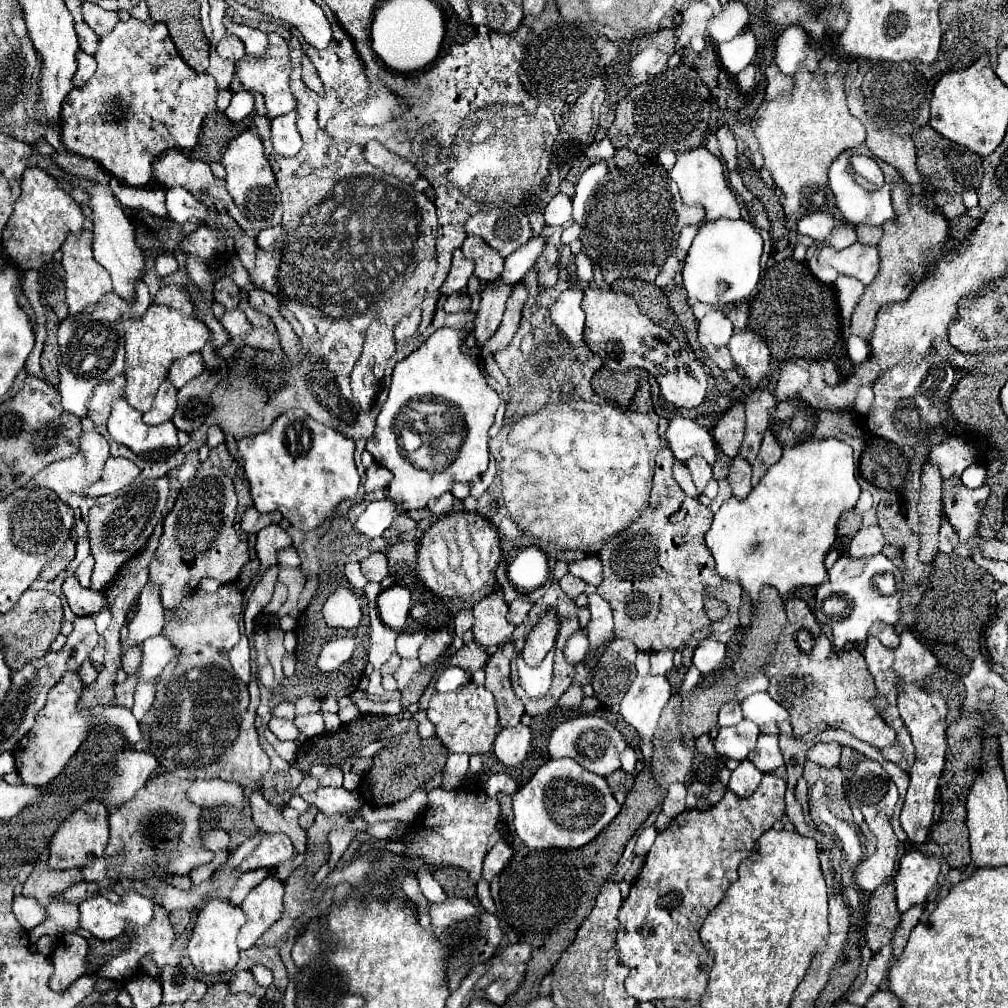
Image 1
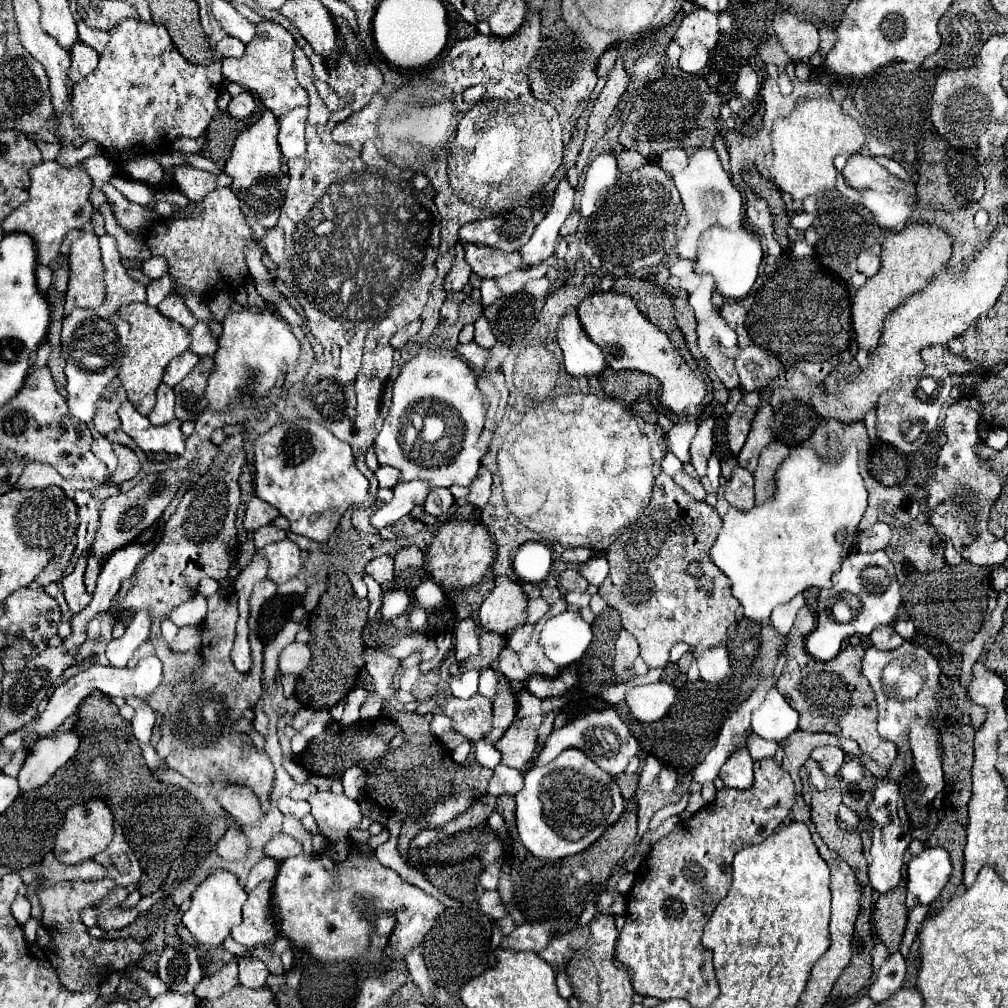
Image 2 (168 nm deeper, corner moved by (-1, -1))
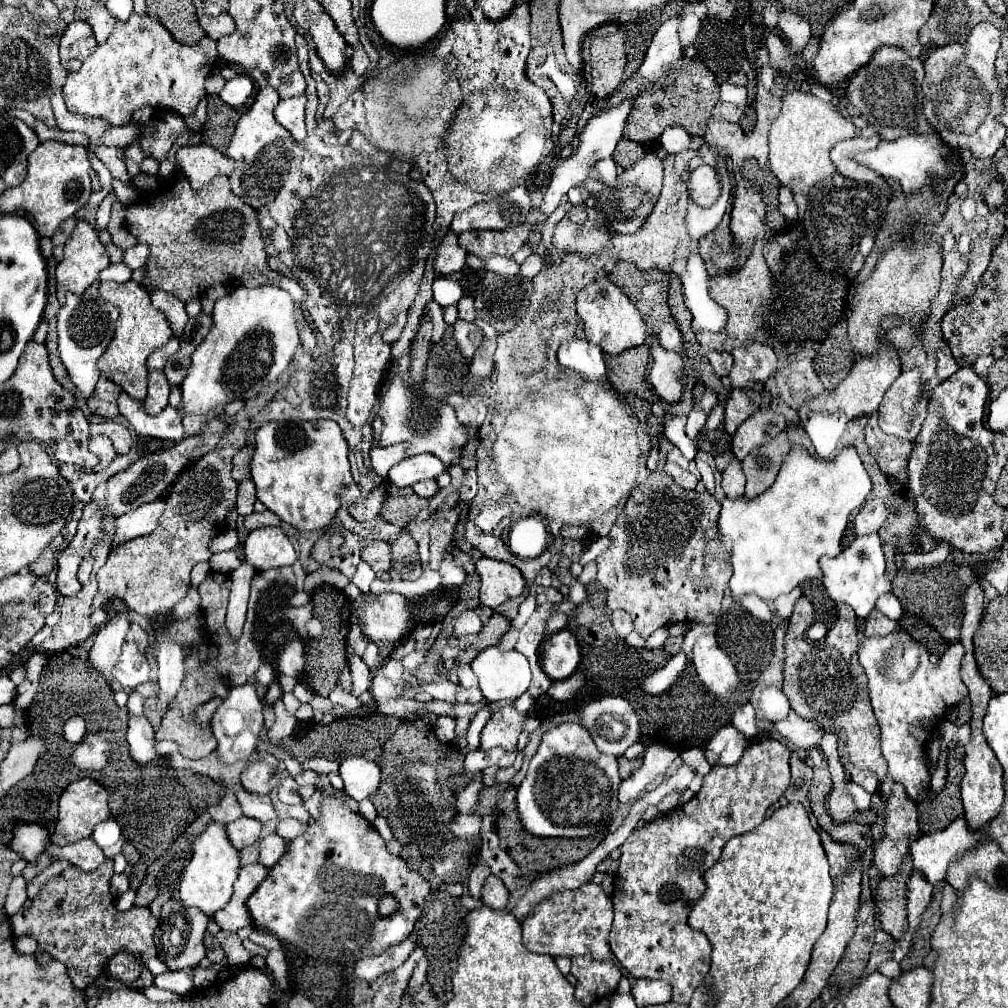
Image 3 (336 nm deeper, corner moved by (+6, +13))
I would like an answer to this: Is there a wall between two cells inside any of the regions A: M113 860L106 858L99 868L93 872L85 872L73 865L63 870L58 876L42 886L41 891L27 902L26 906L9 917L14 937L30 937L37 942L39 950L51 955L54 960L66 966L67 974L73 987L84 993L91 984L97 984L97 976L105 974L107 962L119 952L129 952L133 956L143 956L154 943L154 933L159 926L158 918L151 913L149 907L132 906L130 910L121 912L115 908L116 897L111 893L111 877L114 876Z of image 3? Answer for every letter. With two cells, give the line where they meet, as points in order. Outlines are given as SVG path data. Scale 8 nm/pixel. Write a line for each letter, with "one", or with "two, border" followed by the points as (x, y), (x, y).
A: one

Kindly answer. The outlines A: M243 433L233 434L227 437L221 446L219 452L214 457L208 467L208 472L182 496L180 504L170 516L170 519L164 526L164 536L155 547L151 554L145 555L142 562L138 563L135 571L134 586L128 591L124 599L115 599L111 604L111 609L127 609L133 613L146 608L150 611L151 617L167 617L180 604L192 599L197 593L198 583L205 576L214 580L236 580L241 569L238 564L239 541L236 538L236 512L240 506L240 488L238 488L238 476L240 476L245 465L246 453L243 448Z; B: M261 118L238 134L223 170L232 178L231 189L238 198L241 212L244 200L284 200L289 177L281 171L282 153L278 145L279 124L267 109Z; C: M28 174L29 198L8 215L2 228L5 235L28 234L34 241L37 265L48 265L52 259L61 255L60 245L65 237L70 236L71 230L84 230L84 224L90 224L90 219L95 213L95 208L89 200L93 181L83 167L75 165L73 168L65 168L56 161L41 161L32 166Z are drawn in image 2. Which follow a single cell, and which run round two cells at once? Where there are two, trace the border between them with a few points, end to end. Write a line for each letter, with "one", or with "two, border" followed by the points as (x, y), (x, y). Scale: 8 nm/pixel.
A: one
B: one
C: one

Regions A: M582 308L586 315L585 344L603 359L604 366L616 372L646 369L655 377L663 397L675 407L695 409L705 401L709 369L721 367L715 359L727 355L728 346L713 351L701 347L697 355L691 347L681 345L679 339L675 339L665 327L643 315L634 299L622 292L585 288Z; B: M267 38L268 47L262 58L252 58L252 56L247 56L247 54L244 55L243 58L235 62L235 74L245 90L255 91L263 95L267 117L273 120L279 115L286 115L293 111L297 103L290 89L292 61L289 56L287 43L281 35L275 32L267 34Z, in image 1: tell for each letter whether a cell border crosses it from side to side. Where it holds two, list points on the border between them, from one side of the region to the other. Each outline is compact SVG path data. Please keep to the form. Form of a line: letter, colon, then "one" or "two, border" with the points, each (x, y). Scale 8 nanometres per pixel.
A: one
B: one

